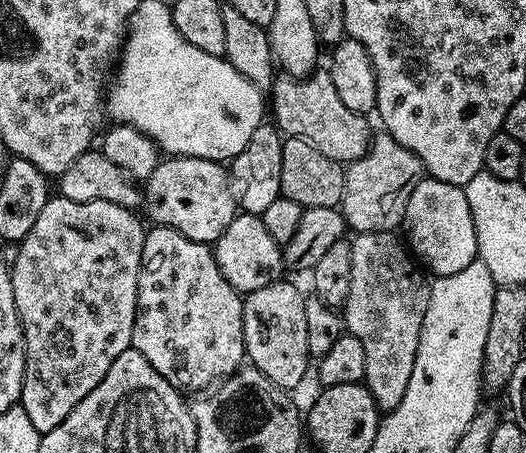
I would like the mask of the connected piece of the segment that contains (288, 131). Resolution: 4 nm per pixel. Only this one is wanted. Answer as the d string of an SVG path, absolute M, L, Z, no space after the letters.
M316 70L302 78L280 75L269 89L269 112L275 115L273 124L284 137L308 140L321 154L340 162L361 158L373 139L373 132L367 129L368 117L349 110L349 106L337 98L333 78L327 70Z

